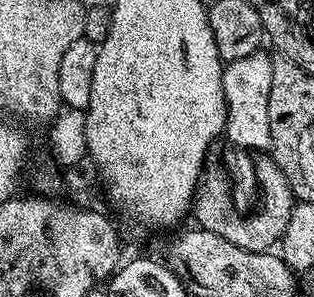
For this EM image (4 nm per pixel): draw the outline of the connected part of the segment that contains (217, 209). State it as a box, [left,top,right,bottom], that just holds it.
[191,154,296,252]

